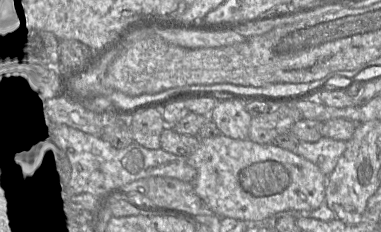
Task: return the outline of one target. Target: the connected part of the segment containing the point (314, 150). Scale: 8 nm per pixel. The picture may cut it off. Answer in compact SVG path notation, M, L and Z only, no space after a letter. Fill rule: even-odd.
M323 136L317 142L300 142L294 153L311 161L328 177L347 149L347 142Z

